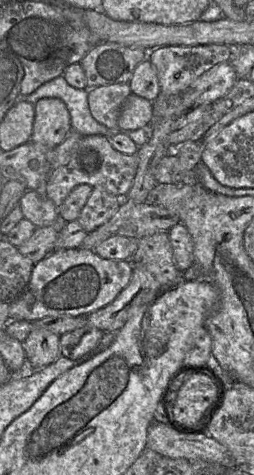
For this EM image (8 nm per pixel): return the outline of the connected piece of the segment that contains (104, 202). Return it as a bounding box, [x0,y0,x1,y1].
[77,187,122,234]

